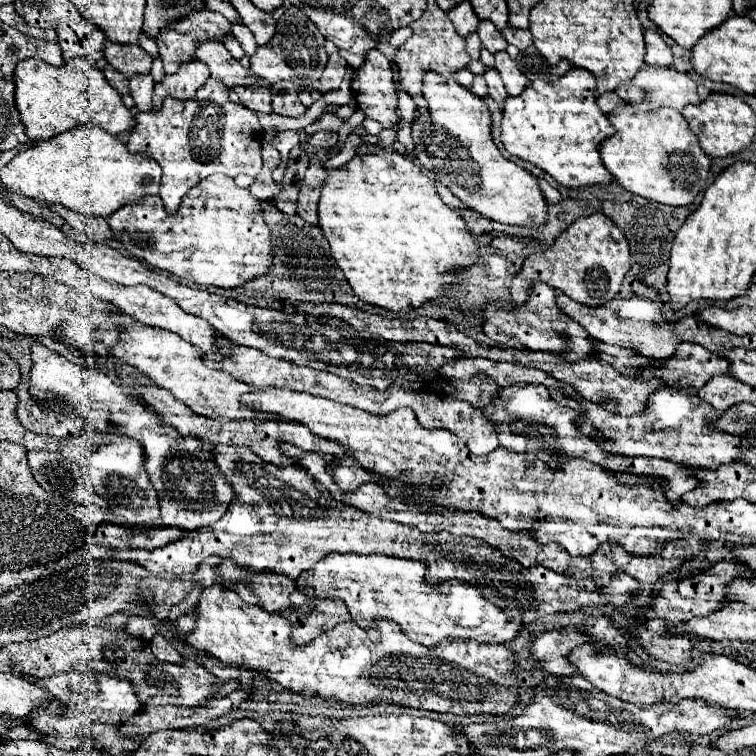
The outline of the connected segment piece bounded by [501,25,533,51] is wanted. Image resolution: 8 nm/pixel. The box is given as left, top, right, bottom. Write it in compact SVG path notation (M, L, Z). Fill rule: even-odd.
M507 25L507 27L501 31L501 35L507 39L507 43L515 45L515 47L521 49L521 51L533 43L529 29L515 29L515 27L509 27L509 25Z

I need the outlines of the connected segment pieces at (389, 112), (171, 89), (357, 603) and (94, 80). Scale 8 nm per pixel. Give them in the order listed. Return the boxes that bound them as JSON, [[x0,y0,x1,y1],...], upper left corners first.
[[351,49,397,127],[153,59,209,107],[297,553,523,645],[15,57,133,141]]

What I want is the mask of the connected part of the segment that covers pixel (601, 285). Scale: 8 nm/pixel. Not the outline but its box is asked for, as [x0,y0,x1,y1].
[511,213,629,305]

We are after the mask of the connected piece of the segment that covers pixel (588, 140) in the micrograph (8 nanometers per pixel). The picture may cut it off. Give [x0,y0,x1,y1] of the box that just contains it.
[501,69,615,187]

